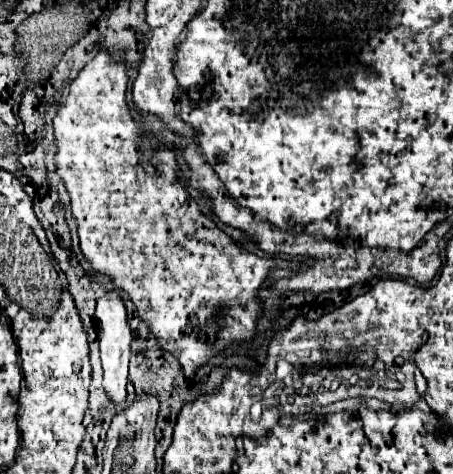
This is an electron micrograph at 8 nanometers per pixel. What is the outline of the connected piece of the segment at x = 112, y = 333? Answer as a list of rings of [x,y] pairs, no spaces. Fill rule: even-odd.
[[[110,293],[98,299],[96,305],[96,319],[98,319],[98,339],[100,339],[100,357],[104,367],[104,389],[108,397],[114,401],[118,409],[124,409],[126,405],[126,377],[128,377],[128,357],[130,357],[130,343],[132,343],[132,331],[128,327],[128,317],[124,303],[118,295]]]

